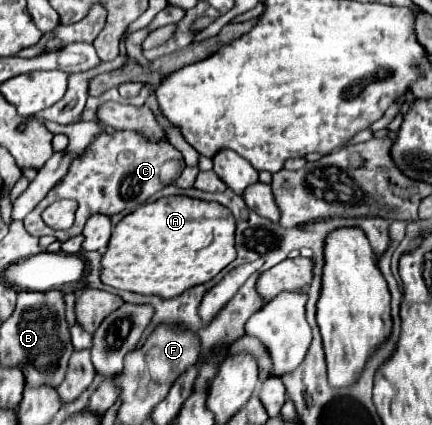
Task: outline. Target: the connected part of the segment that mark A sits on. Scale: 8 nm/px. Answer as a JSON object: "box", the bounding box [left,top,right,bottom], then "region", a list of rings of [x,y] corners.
{"box":[101,197,235,299],"region":[[[163,197],[155,203],[137,207],[133,213],[125,215],[115,227],[105,255],[101,257],[101,281],[115,289],[127,289],[139,295],[159,295],[161,299],[173,299],[185,289],[211,281],[221,269],[225,269],[235,259],[233,245],[233,215],[229,209],[217,203],[199,201],[191,197]]]}

